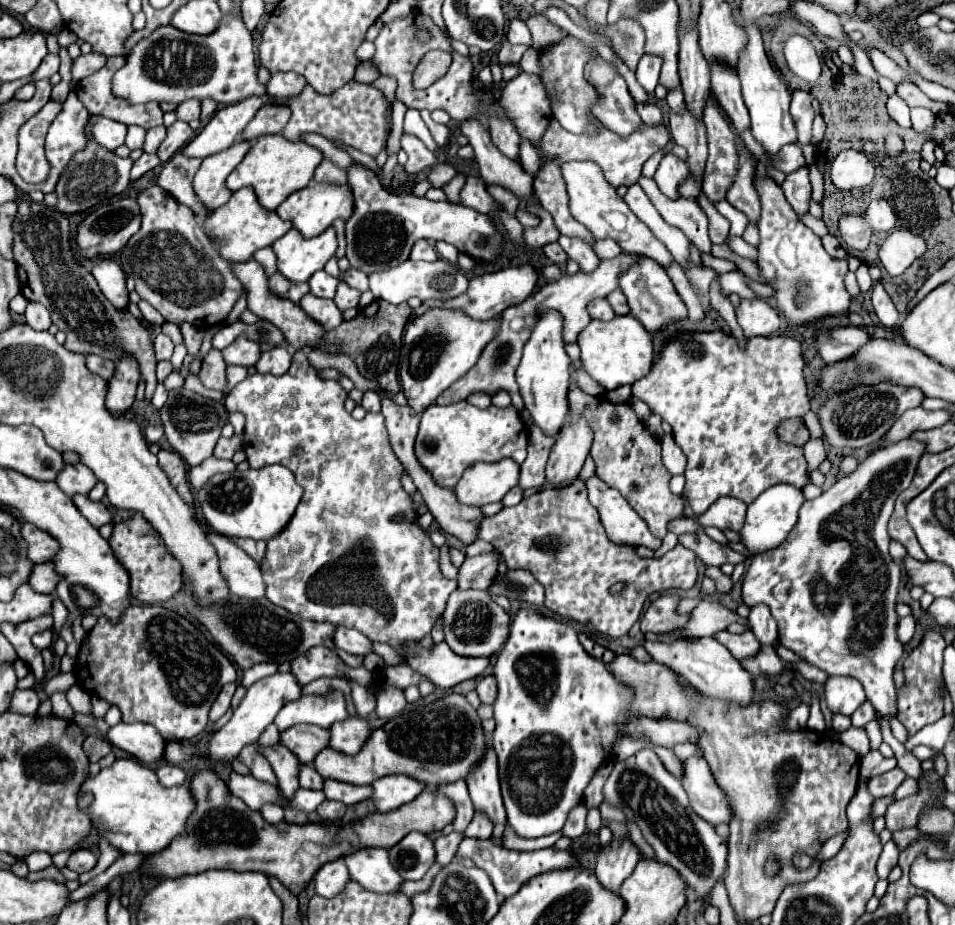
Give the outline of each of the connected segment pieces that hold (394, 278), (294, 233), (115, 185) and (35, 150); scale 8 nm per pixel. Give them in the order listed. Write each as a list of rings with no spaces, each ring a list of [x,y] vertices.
[[[406,260],[400,266],[394,266],[386,272],[370,274],[370,290],[374,298],[386,300],[390,304],[402,304],[412,296],[420,300],[450,300],[464,294],[466,288],[468,288],[468,278],[446,260],[436,260],[436,262]]]
[[[292,228],[278,238],[272,248],[278,256],[278,270],[294,282],[306,282],[336,254],[338,240],[334,228],[328,228],[314,238],[304,238],[296,228]]]
[[[86,126],[86,136],[88,136],[88,146],[84,152],[78,152],[66,166],[66,170],[60,176],[60,182],[56,186],[58,194],[58,210],[62,214],[78,214],[84,210],[94,208],[102,200],[108,200],[112,196],[122,194],[128,184],[130,184],[130,168],[132,160],[130,158],[118,158],[114,152],[98,146],[90,138],[90,126]]]
[[[50,100],[34,118],[30,118],[20,128],[20,134],[18,134],[20,150],[16,158],[16,168],[26,182],[40,184],[50,174],[50,164],[44,156],[46,154],[44,138],[46,138],[48,126],[52,124],[52,120],[58,116],[60,110],[62,110],[62,104]]]

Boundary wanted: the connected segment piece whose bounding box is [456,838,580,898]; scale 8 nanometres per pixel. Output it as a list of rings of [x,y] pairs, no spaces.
[[[464,838],[462,844],[458,846],[458,852],[456,852],[456,860],[460,862],[462,858],[470,858],[478,868],[482,868],[496,892],[502,896],[502,898],[508,898],[512,894],[518,892],[518,888],[522,884],[526,884],[526,880],[542,874],[542,872],[548,872],[548,870],[556,870],[556,868],[566,868],[566,866],[578,866],[580,862],[568,852],[568,850],[554,850],[554,848],[544,848],[544,850],[534,850],[534,852],[516,852],[516,850],[506,850],[498,844],[494,844],[492,840],[474,840],[474,838]]]

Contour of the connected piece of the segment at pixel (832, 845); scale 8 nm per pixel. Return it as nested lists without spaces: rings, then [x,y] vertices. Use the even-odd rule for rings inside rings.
[[[848,830],[846,832],[842,832],[842,834],[838,834],[838,836],[834,836],[834,838],[830,838],[826,844],[824,844],[824,848],[822,848],[822,860],[828,860],[828,858],[832,858],[840,848],[842,848],[842,844],[844,844],[844,838],[846,838],[846,834],[848,834]]]

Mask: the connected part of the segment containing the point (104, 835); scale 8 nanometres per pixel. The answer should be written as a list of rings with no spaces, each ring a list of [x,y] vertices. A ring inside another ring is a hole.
[[[116,758],[112,766],[102,768],[96,776],[86,776],[78,790],[78,798],[92,794],[92,804],[86,808],[92,826],[100,840],[110,842],[122,854],[154,854],[170,844],[172,838],[184,832],[184,824],[194,810],[194,800],[186,784],[164,788],[154,770],[132,760]]]

